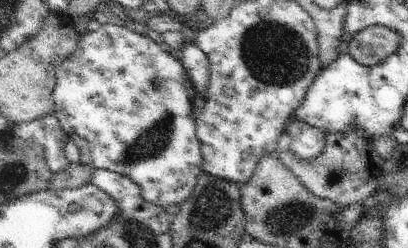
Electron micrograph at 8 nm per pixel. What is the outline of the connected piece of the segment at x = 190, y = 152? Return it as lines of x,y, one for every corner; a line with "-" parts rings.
112,21
108,24
96,26
93,32
82,39
78,52
63,64
58,73
58,87
54,93
56,108
55,115
60,119
61,125
70,135
70,139
80,148
82,153
81,161
84,164
98,169
111,170
132,177
139,185
142,185
144,196
157,205
182,205
198,188
199,178
204,174
206,159
202,150
203,142
198,136
198,119
195,119
195,99
199,96
196,83
190,74
190,69
179,61
164,44
157,43
149,36
137,33
126,26
117,26

